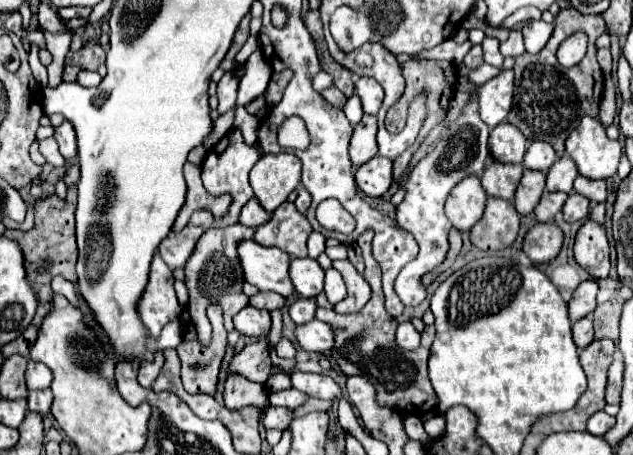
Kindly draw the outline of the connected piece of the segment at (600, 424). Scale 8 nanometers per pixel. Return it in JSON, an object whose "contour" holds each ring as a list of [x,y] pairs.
{"contour":[[[603,410],[601,412],[597,412],[597,414],[593,414],[591,418],[589,418],[589,422],[587,422],[587,432],[589,434],[595,434],[595,436],[603,436],[609,428],[613,428],[613,416],[609,416],[609,414],[605,414]]]}

